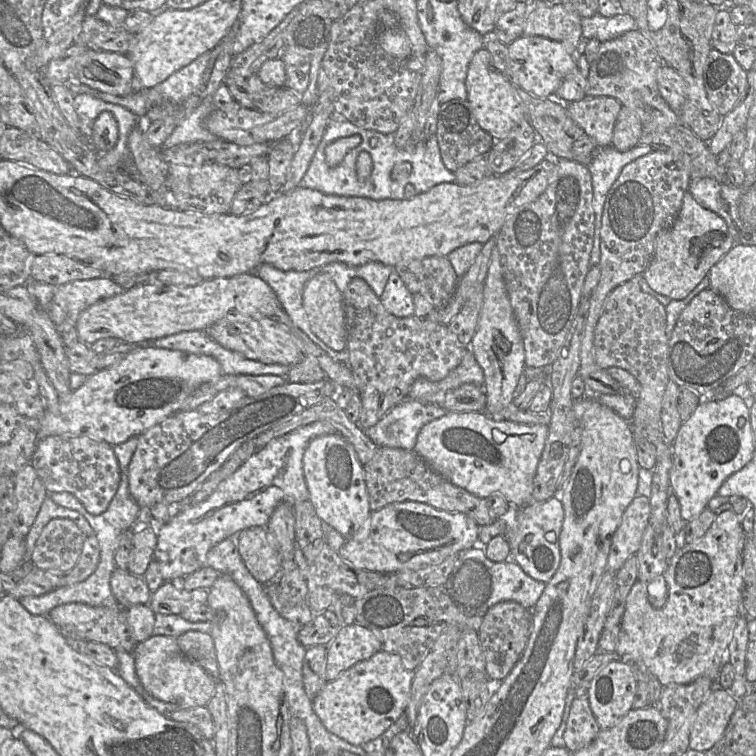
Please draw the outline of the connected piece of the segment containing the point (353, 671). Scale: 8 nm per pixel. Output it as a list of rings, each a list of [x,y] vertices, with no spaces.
[[[380,650],[369,659],[345,670],[336,679],[328,681],[312,700],[313,708],[327,730],[351,744],[362,745],[381,737],[405,713],[411,697],[414,671],[406,667],[399,655]]]

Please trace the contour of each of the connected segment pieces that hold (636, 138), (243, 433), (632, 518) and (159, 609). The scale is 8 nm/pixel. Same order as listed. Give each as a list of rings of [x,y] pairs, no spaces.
[[[622,106],[613,131],[612,146],[626,152],[640,143],[643,126],[638,115],[628,107]]]
[[[288,377],[286,382],[281,385],[281,386],[276,386],[271,388],[270,390],[266,391],[263,394],[260,395],[256,395],[256,396],[247,396],[242,399],[235,407],[233,407],[232,409],[222,412],[222,413],[216,413],[216,414],[205,414],[203,412],[200,412],[198,409],[189,409],[189,410],[182,410],[179,412],[176,412],[170,416],[168,416],[167,418],[163,419],[161,422],[155,424],[154,426],[150,427],[149,429],[145,430],[143,433],[141,433],[138,436],[138,444],[137,444],[137,448],[131,458],[131,461],[129,463],[129,467],[128,467],[128,482],[129,482],[129,492],[132,495],[132,497],[135,499],[135,501],[139,504],[139,506],[142,507],[152,507],[155,503],[159,503],[159,502],[163,502],[163,503],[173,503],[173,502],[181,502],[182,500],[188,500],[189,496],[215,471],[217,470],[219,467],[222,466],[222,464],[237,450],[239,449],[244,443],[255,439],[256,437],[258,437],[260,434],[262,434],[263,432],[266,432],[274,427],[280,426],[282,424],[288,423],[292,418],[294,418],[295,416],[297,416],[298,414],[300,414],[301,412],[303,412],[304,410],[308,409],[309,407],[317,404],[318,402],[320,402],[321,400],[324,400],[326,398],[329,397],[333,397],[336,395],[336,390],[339,387],[344,387],[344,386],[338,386],[338,385],[334,385],[333,382],[331,382],[327,377],[320,380],[320,381],[316,381],[316,382],[291,382],[288,381]]]
[[[637,494],[625,509],[613,535],[607,569],[616,572],[630,556],[636,555],[641,546],[643,534],[649,525],[650,515],[650,499]]]
[[[171,580],[152,592],[149,605],[155,613],[181,614],[192,604],[207,602],[208,594],[209,589],[187,590],[183,587],[183,581]]]

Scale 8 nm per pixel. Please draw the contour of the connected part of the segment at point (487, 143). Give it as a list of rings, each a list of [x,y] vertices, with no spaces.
[[[453,99],[440,105],[435,134],[445,167],[456,172],[466,163],[485,156],[493,147],[496,139],[483,130],[467,99]]]

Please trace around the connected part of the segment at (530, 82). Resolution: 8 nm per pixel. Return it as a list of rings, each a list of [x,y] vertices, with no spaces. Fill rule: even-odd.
[[[523,35],[507,45],[513,81],[540,98],[555,95],[565,78],[576,68],[576,55],[566,51],[556,40],[538,35]]]

